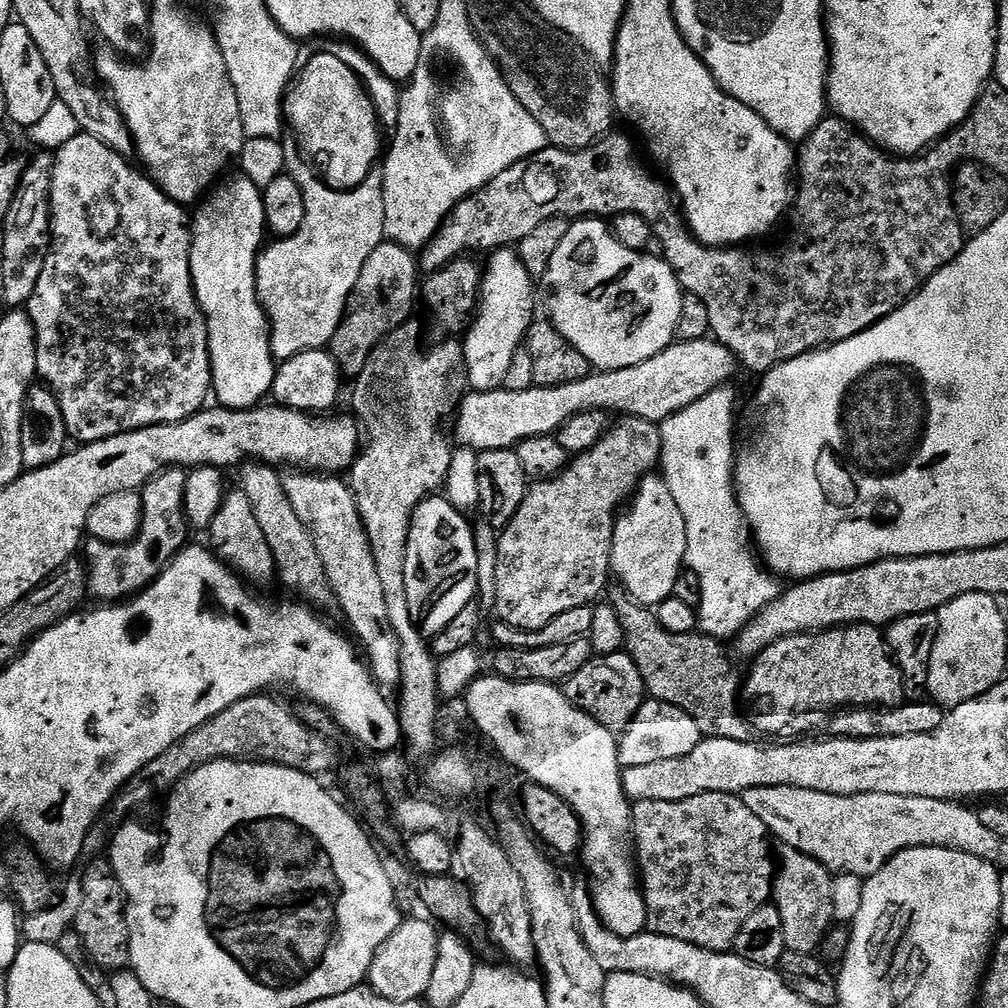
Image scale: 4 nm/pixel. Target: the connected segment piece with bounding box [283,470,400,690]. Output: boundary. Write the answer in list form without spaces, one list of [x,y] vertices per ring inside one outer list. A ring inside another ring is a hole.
[[[311,470],[289,472],[292,473],[285,475],[283,481],[290,504],[318,546],[318,554],[324,563],[324,572],[329,578],[335,601],[348,618],[357,636],[355,639],[361,644],[373,680],[381,689],[399,689],[398,634],[394,634],[394,626],[390,624],[386,593],[382,591],[382,581],[378,578],[374,550],[370,550],[370,538],[358,514],[351,487],[332,474],[317,474]]]

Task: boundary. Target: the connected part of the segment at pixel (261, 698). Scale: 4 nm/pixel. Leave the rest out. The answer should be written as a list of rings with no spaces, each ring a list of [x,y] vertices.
[[[257,694],[242,698],[242,702],[234,702],[234,706],[222,710],[222,714],[210,718],[210,722],[202,722],[198,730],[190,730],[190,734],[186,734],[186,738],[182,738],[170,751],[158,754],[154,762],[142,766],[142,770],[138,770],[138,774],[131,776],[119,795],[115,797],[114,809],[116,808],[118,815],[124,816],[120,818],[131,817],[128,816],[131,812],[154,803],[159,796],[167,797],[183,777],[190,775],[194,769],[215,760],[255,760],[265,764],[281,764],[317,778],[323,777],[323,772],[330,771],[336,764],[335,746],[328,741],[329,737],[325,733],[314,732],[307,728],[293,709],[291,712],[282,701],[275,700],[272,696],[275,695]]]

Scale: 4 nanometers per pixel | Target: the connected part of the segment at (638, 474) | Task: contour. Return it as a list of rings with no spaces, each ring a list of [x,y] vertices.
[[[630,416],[621,419],[621,421],[621,424],[618,425],[617,428],[612,428],[609,432],[605,431],[603,435],[601,435],[600,441],[597,442],[593,448],[579,453],[579,455],[569,463],[568,467],[565,468],[564,471],[559,472],[557,476],[537,479],[535,483],[529,487],[527,494],[524,495],[522,506],[518,506],[518,510],[514,514],[512,521],[503,525],[501,532],[504,533],[499,533],[496,542],[496,549],[498,550],[498,586],[496,587],[496,606],[494,612],[495,615],[500,615],[497,616],[499,623],[509,624],[522,630],[538,630],[542,626],[546,626],[546,622],[554,622],[554,618],[558,618],[558,614],[566,614],[566,610],[574,610],[574,606],[595,605],[597,601],[605,595],[606,589],[610,584],[612,539],[614,538],[618,513],[621,511],[625,501],[639,489],[640,481],[643,480],[645,476],[657,471],[656,463],[661,463],[664,454],[664,439],[660,436],[659,423],[651,420],[643,420],[637,416]]]

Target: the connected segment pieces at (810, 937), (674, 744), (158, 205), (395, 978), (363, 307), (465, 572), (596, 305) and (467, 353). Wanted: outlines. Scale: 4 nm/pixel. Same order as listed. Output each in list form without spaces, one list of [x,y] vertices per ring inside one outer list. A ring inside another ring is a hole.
[[[787,846],[779,849],[778,871],[772,885],[772,900],[782,914],[782,931],[786,933],[786,949],[798,954],[813,954],[819,949],[834,924],[832,877],[824,865],[814,858]]]
[[[645,699],[631,722],[619,733],[620,767],[650,766],[650,762],[666,762],[666,758],[682,758],[694,750],[702,739],[698,722],[679,706],[665,704],[662,700]]]
[[[87,134],[76,135],[54,152],[51,170],[52,243],[42,278],[38,278],[38,286],[26,305],[28,316],[32,319],[32,329],[36,331],[36,370],[39,379],[56,396],[69,437],[73,441],[80,440],[76,442],[81,445],[114,438],[123,432],[132,432],[135,428],[149,428],[151,424],[179,424],[181,420],[201,411],[209,403],[213,391],[208,323],[204,321],[204,313],[196,300],[196,287],[192,285],[192,229],[189,213],[184,213],[187,212],[185,205],[170,199],[155,180],[145,175],[139,167],[131,168],[128,163],[125,157],[119,156],[106,142]]]
[[[405,919],[398,926],[398,930],[394,930],[394,934],[376,951],[376,957],[366,977],[371,991],[377,992],[382,998],[398,1002],[420,1000],[427,993],[430,977],[434,975],[434,962],[438,962],[440,941],[437,925],[431,919],[428,920]]]
[[[385,242],[376,247],[374,254],[370,254],[330,345],[330,355],[343,375],[345,372],[349,378],[360,376],[373,350],[386,339],[389,332],[411,317],[408,315],[412,307],[418,304],[421,280],[417,257],[401,244]]]
[[[433,494],[428,497],[427,500],[423,500],[412,515],[412,521],[410,522],[410,538],[408,539],[408,545],[406,546],[406,598],[410,598],[410,614],[414,618],[414,622],[418,625],[421,632],[425,637],[431,638],[436,636],[442,630],[446,630],[446,626],[450,626],[450,622],[454,622],[454,617],[459,614],[460,611],[466,610],[468,604],[473,603],[478,596],[478,550],[476,549],[476,537],[477,533],[472,532],[472,528],[468,525],[469,517],[460,509],[456,508],[449,500],[443,495]]]
[[[580,218],[569,223],[566,238],[562,238],[562,246],[558,246],[558,250],[554,252],[554,258],[549,262],[548,270],[544,273],[542,280],[543,283],[548,283],[548,292],[552,295],[548,300],[548,308],[552,311],[551,323],[555,324],[556,329],[573,344],[578,350],[578,354],[582,354],[582,358],[588,360],[593,369],[601,372],[613,372],[630,366],[638,366],[638,362],[646,362],[646,358],[654,358],[654,354],[666,350],[677,339],[678,322],[682,316],[685,293],[680,287],[680,279],[676,276],[676,271],[673,270],[671,264],[659,255],[656,255],[657,257],[652,255],[635,252],[626,246],[622,246],[622,242],[618,242],[618,238],[612,233],[611,227],[603,219]]]
[[[501,248],[493,251],[487,260],[488,268],[486,264],[484,281],[480,283],[478,311],[462,340],[468,383],[477,392],[491,392],[507,381],[518,360],[516,351],[519,348],[521,351],[534,323],[532,311],[536,308],[534,277],[519,251]]]

